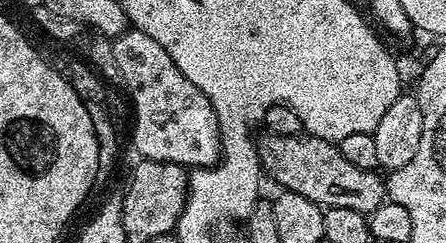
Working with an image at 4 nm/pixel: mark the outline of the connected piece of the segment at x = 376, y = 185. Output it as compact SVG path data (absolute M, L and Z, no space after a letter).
M308 132L301 134L265 134L256 139L257 155L261 161L261 169L266 175L269 174L281 185L282 191L290 190L299 196L307 196L319 207L331 208L355 208L355 212L369 215L372 210L379 208L381 202L387 198L387 182L377 170L364 170L355 168L345 157L343 152L339 152L336 144L327 141L325 138L316 138Z

